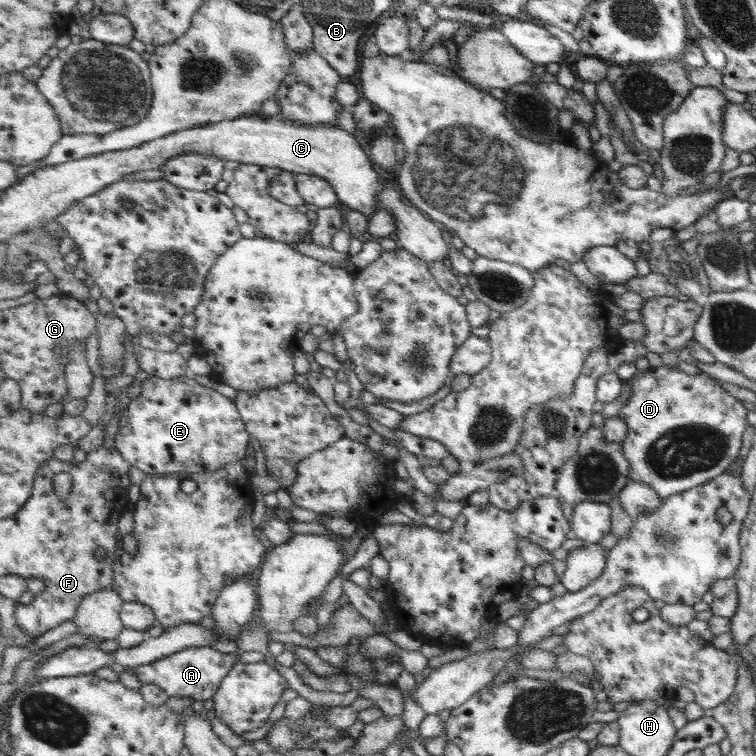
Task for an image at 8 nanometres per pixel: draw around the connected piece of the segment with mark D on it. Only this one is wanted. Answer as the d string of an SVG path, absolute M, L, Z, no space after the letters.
M662 365L658 368L650 368L648 371L640 372L631 381L632 396L627 403L622 407L618 416L622 417L629 424L629 435L624 442L624 448L627 451L627 457L630 459L630 480L640 481L644 484L651 484L656 492L660 493L660 496L668 498L672 495L680 494L687 491L690 488L694 488L699 484L707 483L710 479L715 479L716 476L722 474L730 462L734 462L736 454L740 452L742 448L742 434L744 434L744 428L746 428L746 408L734 400L714 379L710 379L708 375L699 373L698 375L688 375L679 369L673 369L668 365Z

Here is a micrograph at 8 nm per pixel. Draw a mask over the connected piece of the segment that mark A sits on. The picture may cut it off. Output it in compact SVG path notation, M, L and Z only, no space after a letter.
M211 646L202 648L188 648L170 658L158 660L155 663L142 665L135 668L135 673L142 679L143 684L158 684L167 690L170 696L188 696L196 700L196 704L215 698L215 694L222 686L223 680L241 660L240 656L224 654Z

